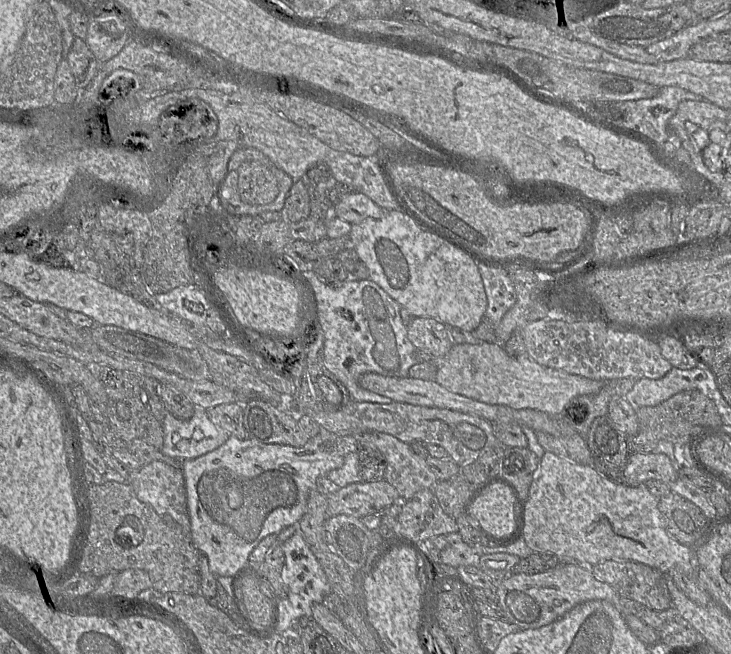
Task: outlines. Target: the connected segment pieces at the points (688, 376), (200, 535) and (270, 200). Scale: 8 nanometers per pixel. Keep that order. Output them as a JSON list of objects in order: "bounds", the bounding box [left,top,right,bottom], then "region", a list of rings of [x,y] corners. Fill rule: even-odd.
[{"bounds":[624,367,706,412],"region":[[[673,367],[662,378],[635,380],[624,398],[637,412],[642,407],[659,405],[677,393],[697,390],[697,383],[705,378],[706,372],[700,368],[682,370]]]},{"bounds":[183,428,359,577],"region":[[[324,428],[301,447],[285,444],[264,444],[249,438],[230,435],[227,441],[198,458],[183,461],[187,508],[190,518],[190,539],[206,556],[215,576],[233,577],[248,564],[249,555],[268,535],[277,535],[284,528],[297,525],[304,515],[310,492],[316,481],[331,470],[340,468],[345,456],[359,450],[352,435],[338,435]]]},{"bounds":[219,148,293,217],"region":[[[238,148],[228,161],[227,173],[219,192],[220,206],[229,217],[259,216],[266,211],[282,212],[293,179],[254,148]]]}]

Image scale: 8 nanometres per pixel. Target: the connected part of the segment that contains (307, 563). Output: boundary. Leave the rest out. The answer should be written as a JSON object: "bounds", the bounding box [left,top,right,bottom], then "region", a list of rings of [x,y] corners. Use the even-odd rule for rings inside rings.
{"bounds":[277,532,331,634],"region":[[[296,532],[282,543],[285,562],[281,573],[284,583],[285,598],[277,598],[279,609],[278,634],[282,634],[290,623],[298,618],[311,618],[313,603],[323,603],[331,592],[326,574],[300,532]]]}

